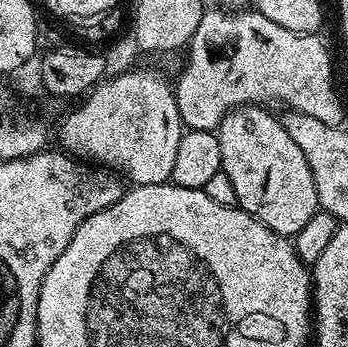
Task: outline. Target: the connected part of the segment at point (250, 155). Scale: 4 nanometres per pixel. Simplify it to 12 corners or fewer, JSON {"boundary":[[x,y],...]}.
{"boundary":[[269,108],[218,124],[237,208],[293,238],[319,212],[300,147]]}

